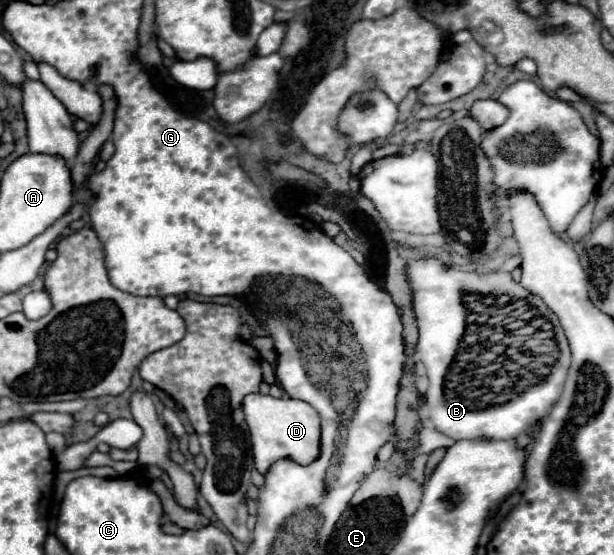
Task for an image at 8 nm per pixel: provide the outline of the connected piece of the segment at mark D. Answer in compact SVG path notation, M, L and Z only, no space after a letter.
M249 394L243 400L243 412L251 432L255 468L261 474L267 474L269 466L279 460L291 460L295 464L309 466L309 462L315 462L317 454L321 454L321 416L307 402Z

